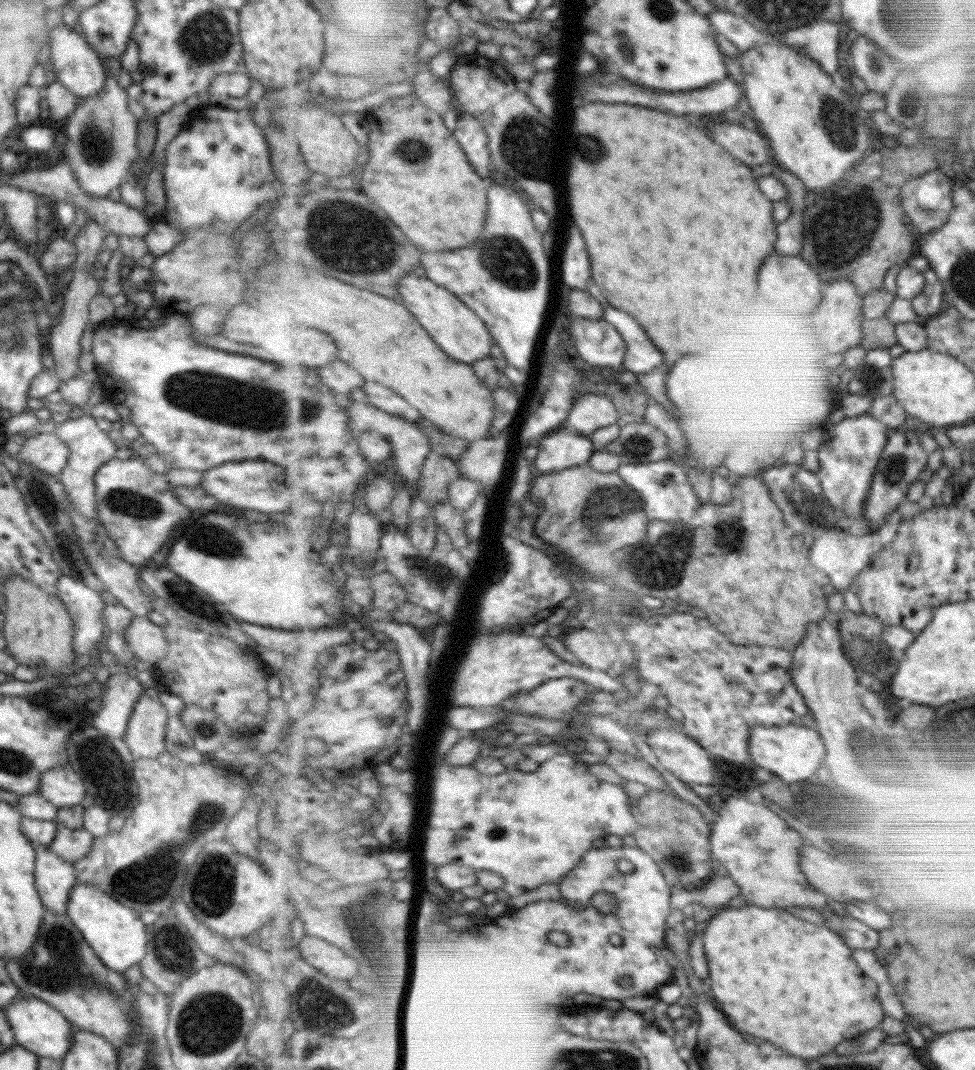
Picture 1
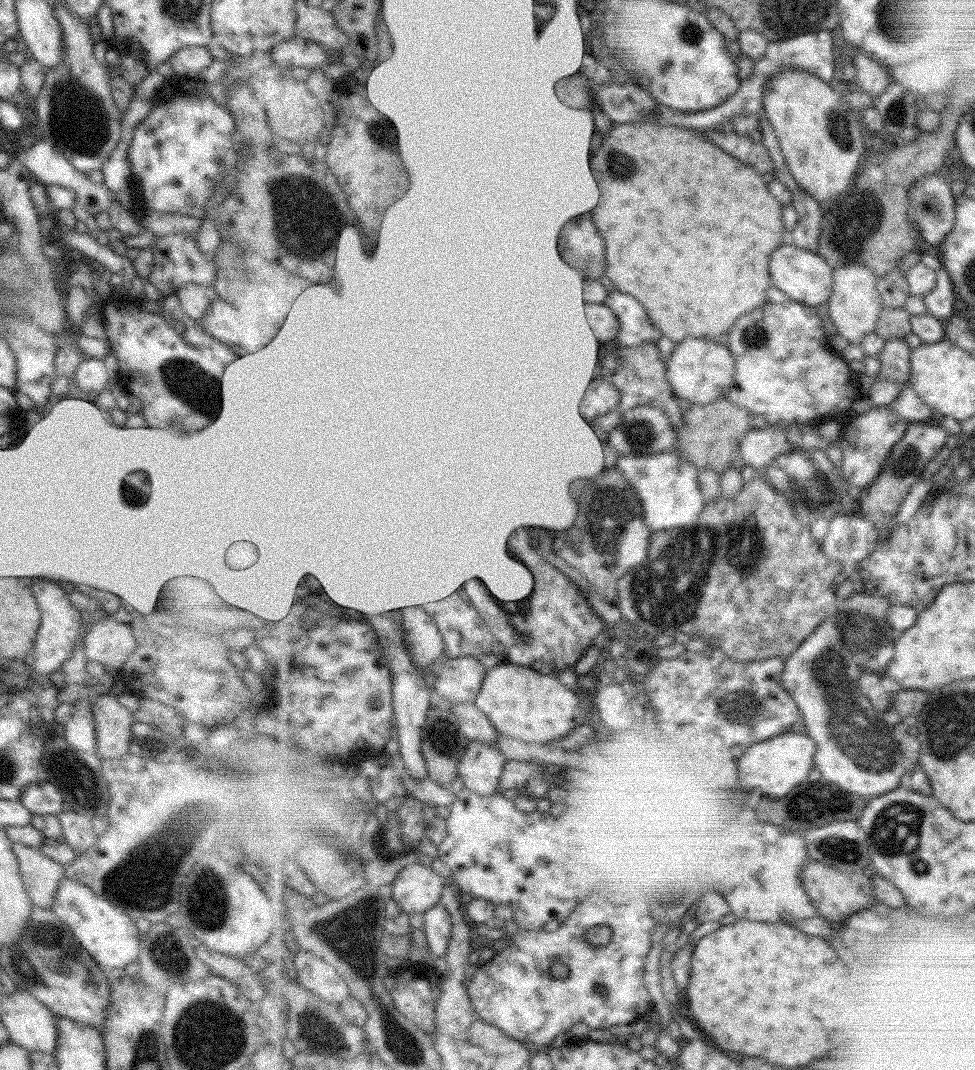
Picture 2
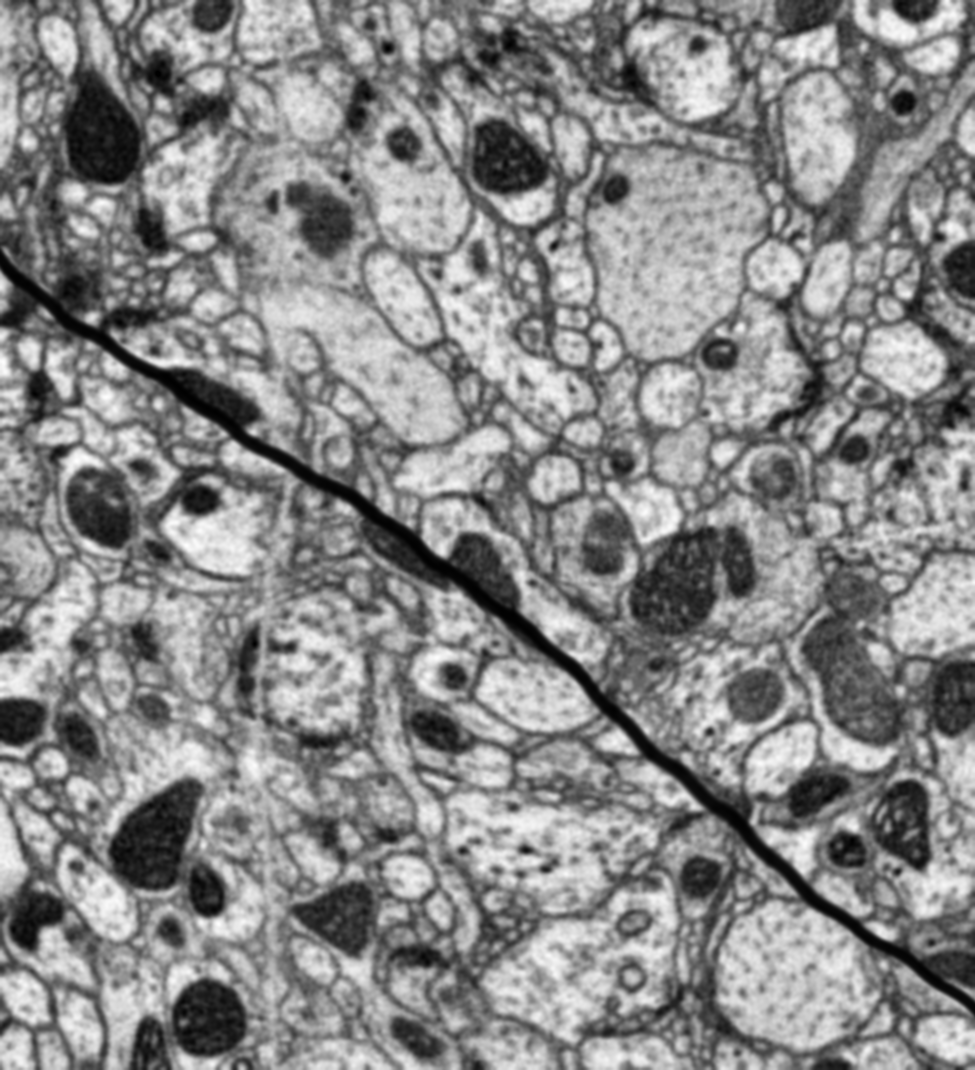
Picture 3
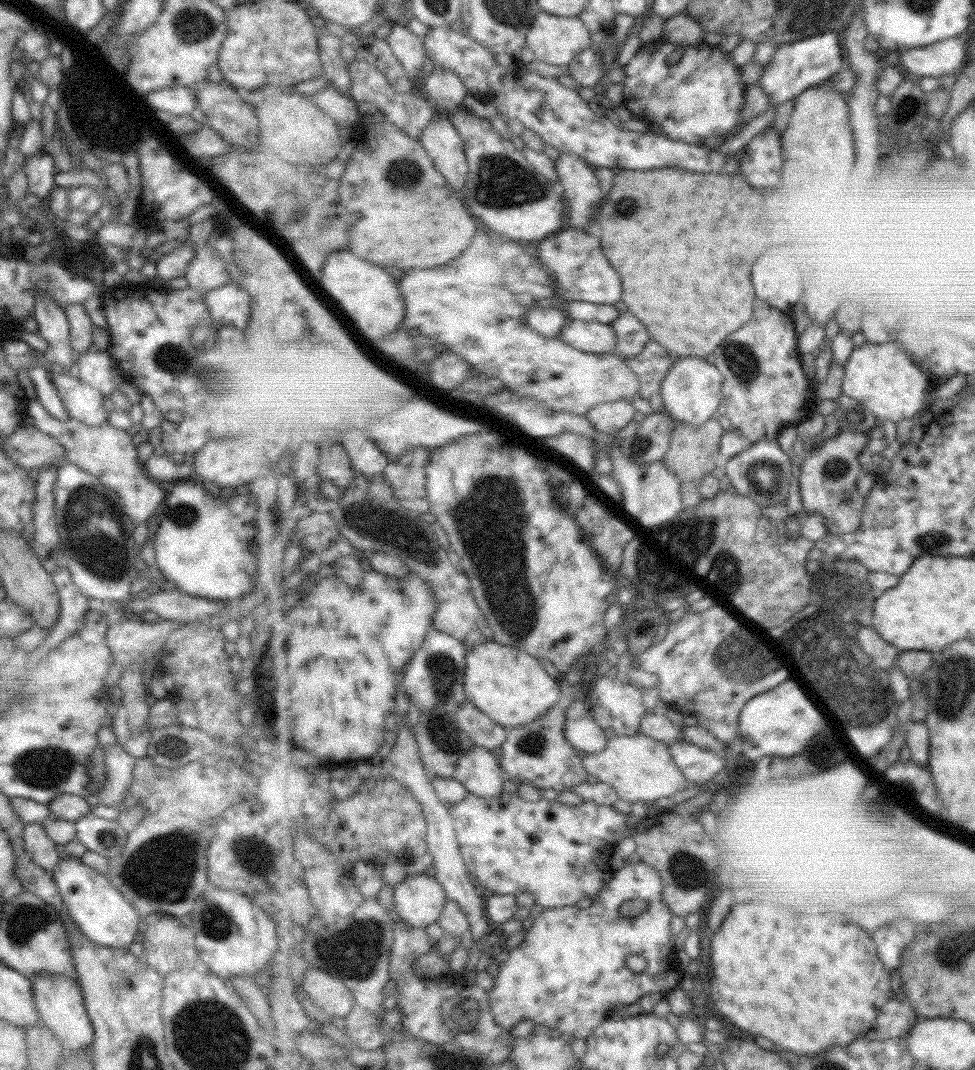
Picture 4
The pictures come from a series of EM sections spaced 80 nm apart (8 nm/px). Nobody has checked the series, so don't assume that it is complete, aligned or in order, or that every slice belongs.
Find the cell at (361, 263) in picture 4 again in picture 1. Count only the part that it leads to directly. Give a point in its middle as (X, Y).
(464, 335)

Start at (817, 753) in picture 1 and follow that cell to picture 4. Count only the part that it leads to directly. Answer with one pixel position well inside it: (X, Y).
(783, 719)

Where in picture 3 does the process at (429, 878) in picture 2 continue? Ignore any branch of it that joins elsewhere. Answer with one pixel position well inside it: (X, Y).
(409, 878)

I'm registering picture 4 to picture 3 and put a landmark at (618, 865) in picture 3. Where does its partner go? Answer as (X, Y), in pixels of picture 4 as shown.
(603, 856)

